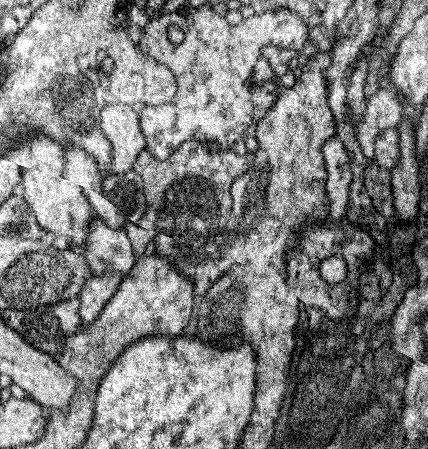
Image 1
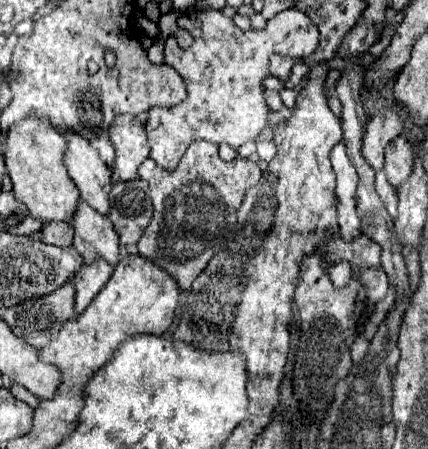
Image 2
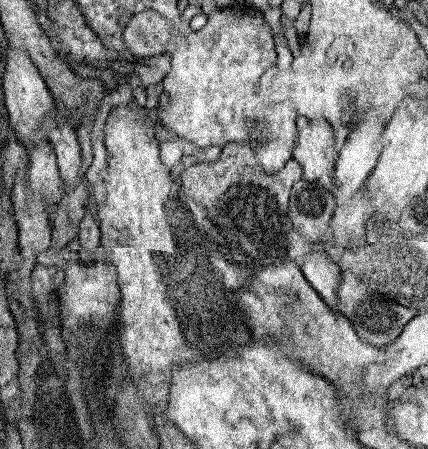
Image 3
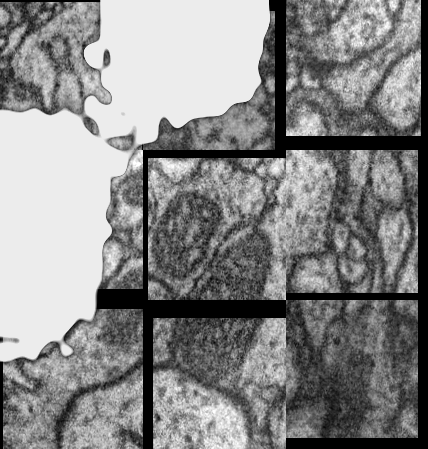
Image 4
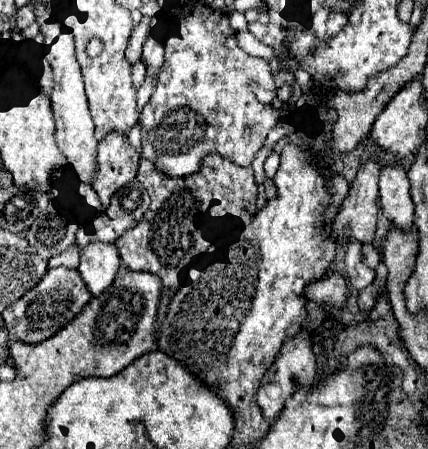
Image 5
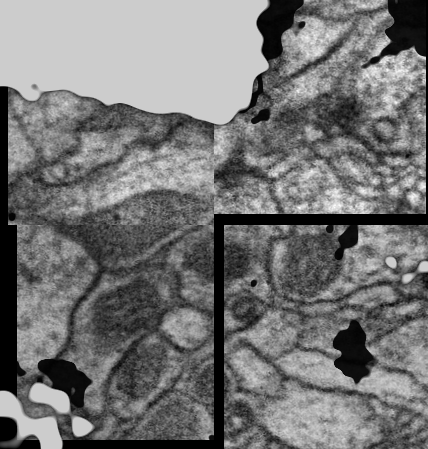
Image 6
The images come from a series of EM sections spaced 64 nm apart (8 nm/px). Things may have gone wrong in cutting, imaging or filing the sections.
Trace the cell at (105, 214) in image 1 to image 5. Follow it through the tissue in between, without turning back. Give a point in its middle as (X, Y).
(74, 128)

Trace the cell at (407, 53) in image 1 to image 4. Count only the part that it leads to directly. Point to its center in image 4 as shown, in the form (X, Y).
(400, 98)

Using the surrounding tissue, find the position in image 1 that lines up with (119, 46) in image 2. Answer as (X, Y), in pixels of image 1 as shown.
(109, 41)

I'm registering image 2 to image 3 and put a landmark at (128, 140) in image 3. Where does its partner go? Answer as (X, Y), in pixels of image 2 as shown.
(312, 140)

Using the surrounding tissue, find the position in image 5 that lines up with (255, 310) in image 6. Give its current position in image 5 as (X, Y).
(130, 188)

